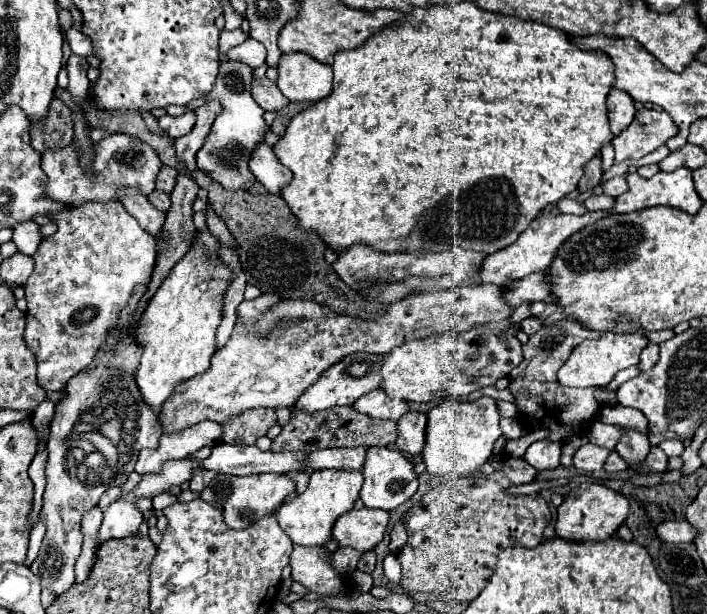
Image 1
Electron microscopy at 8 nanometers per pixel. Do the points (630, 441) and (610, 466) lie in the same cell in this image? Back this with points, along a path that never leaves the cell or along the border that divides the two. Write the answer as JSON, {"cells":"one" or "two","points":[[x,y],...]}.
{"cells":"two","points":[[614,449],[617,451],[617,454],[619,454],[619,456],[621,456],[621,458],[630,467]]}

